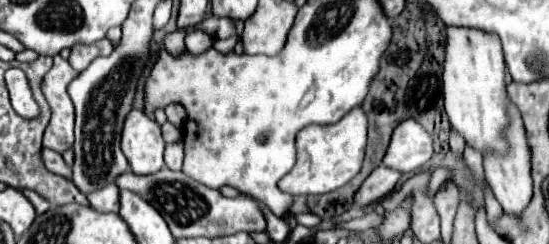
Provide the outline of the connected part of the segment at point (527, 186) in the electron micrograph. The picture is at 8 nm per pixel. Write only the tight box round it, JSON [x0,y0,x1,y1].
[483,105,533,223]

